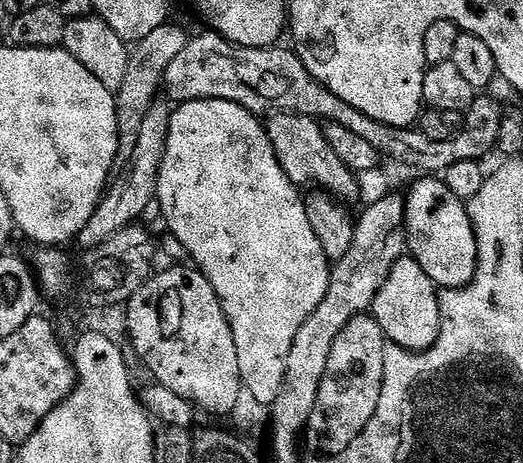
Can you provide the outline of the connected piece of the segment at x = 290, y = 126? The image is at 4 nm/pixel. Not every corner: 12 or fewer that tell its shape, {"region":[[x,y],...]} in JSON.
{"region":[[273,113],[266,128],[282,171],[340,203],[357,174],[334,155],[321,122]]}

